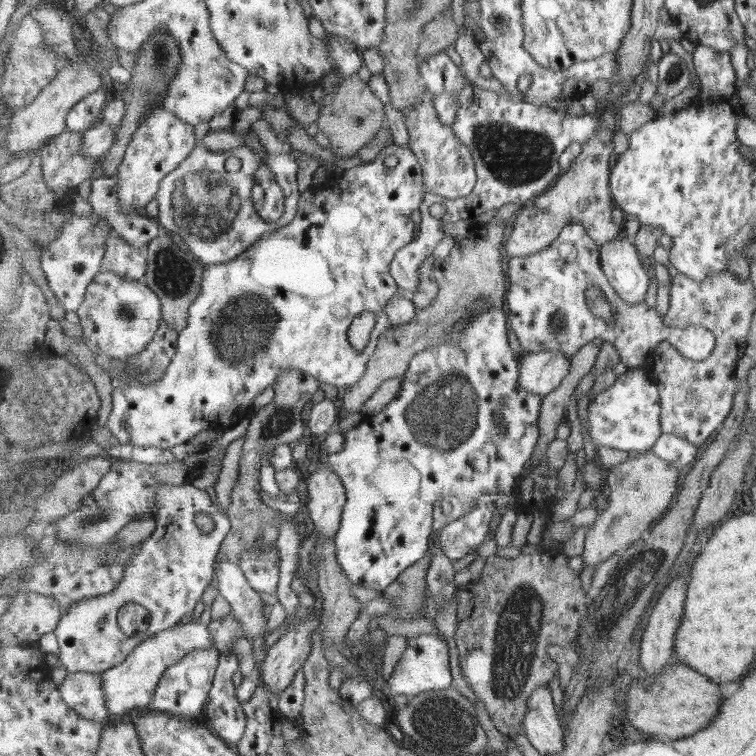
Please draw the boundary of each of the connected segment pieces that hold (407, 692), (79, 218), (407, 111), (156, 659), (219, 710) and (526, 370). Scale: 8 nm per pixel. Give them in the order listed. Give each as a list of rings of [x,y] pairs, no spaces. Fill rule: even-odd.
[[[426,631],[415,637],[405,635],[404,641],[406,643],[405,650],[386,680],[389,685],[388,694],[402,694],[409,701],[412,697],[430,690],[449,689],[453,684],[453,676],[451,676],[449,648],[446,641],[441,640],[435,634],[428,634]]]
[[[73,215],[61,226],[60,235],[42,251],[41,266],[48,286],[65,311],[77,312],[84,304],[89,286],[103,270],[112,224],[104,216]]]
[[[425,89],[423,98],[413,106],[401,110],[405,115],[411,150],[420,160],[424,170],[424,185],[428,192],[439,195],[443,201],[454,201],[469,196],[477,184],[475,160],[471,150],[457,138],[451,125],[444,125],[436,109],[435,95]]]
[[[191,622],[146,636],[142,643],[121,663],[100,673],[103,679],[105,704],[110,714],[120,714],[127,719],[129,710],[150,708],[152,698],[164,672],[179,662],[186,654],[197,649],[213,648],[214,636],[205,624]]]
[[[230,651],[220,655],[220,665],[206,705],[209,727],[232,748],[245,736],[248,720],[243,704],[237,698],[234,674],[239,668],[237,656]]]
[[[556,350],[528,353],[520,363],[520,387],[543,396],[553,392],[570,373],[572,359]]]

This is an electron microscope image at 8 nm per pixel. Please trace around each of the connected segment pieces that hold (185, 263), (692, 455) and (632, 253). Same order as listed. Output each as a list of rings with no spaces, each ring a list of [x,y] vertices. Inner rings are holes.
[[[164,232],[147,246],[148,269],[144,281],[157,296],[160,296],[164,314],[161,320],[167,321],[172,329],[182,331],[188,325],[191,305],[201,293],[205,264],[190,252],[187,245],[179,246],[173,240],[174,236],[172,233]]]
[[[662,433],[652,450],[658,457],[687,469],[697,461],[699,447],[700,445],[692,443],[689,439],[681,438],[679,435]]]
[[[617,237],[600,249],[602,269],[617,295],[628,304],[643,303],[649,290],[649,272],[643,268],[633,240]]]

